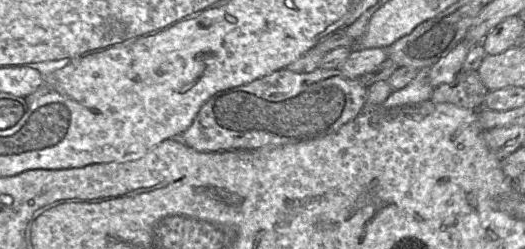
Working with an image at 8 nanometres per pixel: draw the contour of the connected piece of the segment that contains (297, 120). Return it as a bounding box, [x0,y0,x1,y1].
[174,68,368,152]

